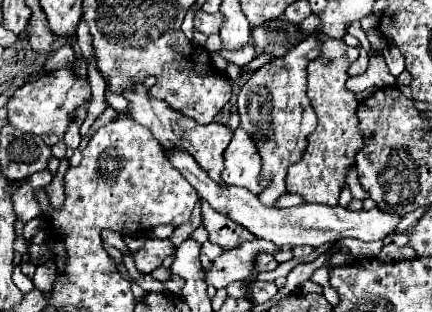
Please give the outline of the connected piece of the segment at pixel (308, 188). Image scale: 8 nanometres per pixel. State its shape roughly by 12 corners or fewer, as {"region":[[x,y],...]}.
{"region":[[324,39],[308,67],[318,127],[288,193],[338,205],[364,147],[344,83],[358,49]]}

